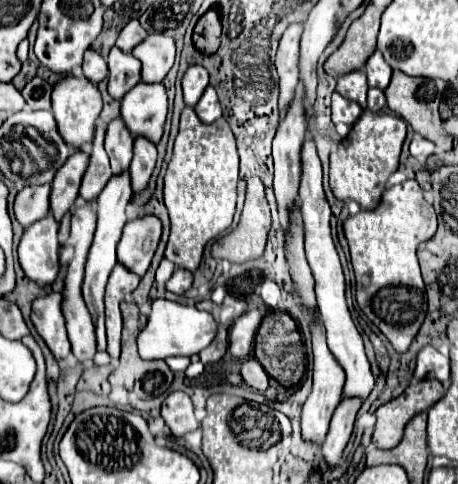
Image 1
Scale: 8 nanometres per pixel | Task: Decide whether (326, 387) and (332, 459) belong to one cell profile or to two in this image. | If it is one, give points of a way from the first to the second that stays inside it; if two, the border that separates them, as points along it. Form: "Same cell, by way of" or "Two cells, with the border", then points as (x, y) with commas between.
Two cells, with the border (322, 445), (323, 441), (326, 439), (334, 410), (338, 407), (340, 400), (343, 400), (344, 398)

